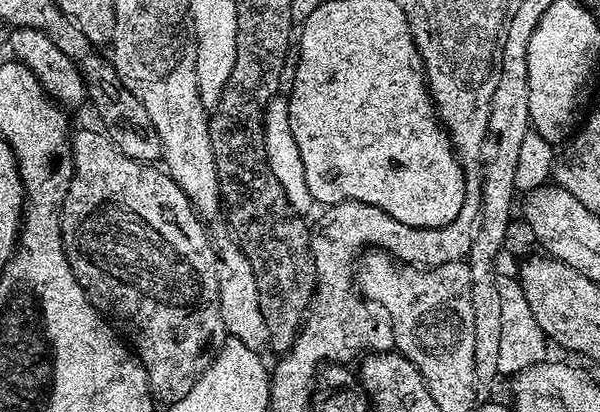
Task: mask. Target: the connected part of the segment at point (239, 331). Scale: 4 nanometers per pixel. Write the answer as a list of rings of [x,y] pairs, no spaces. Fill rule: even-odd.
[[[212,226],[209,234],[218,259],[219,316],[223,330],[230,338],[241,341],[241,345],[262,352],[268,346],[269,329],[265,325],[265,317],[261,317],[261,297],[257,297],[257,277],[253,277],[253,265],[249,265],[249,257],[245,257],[226,226]]]

